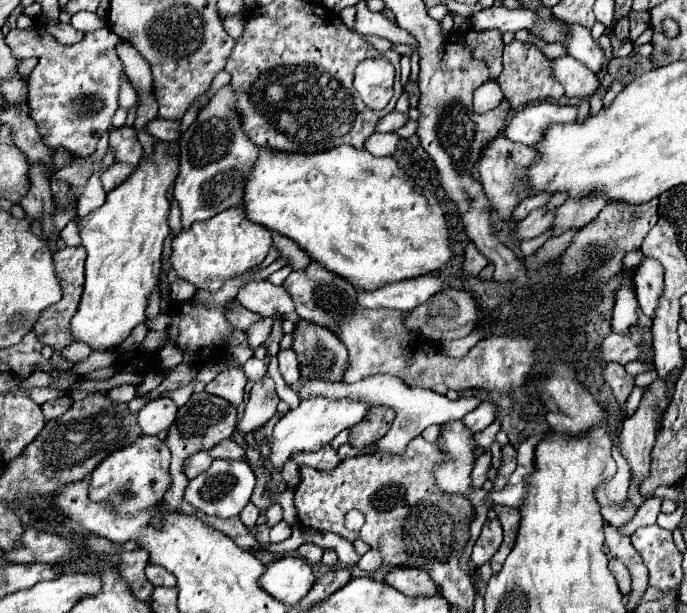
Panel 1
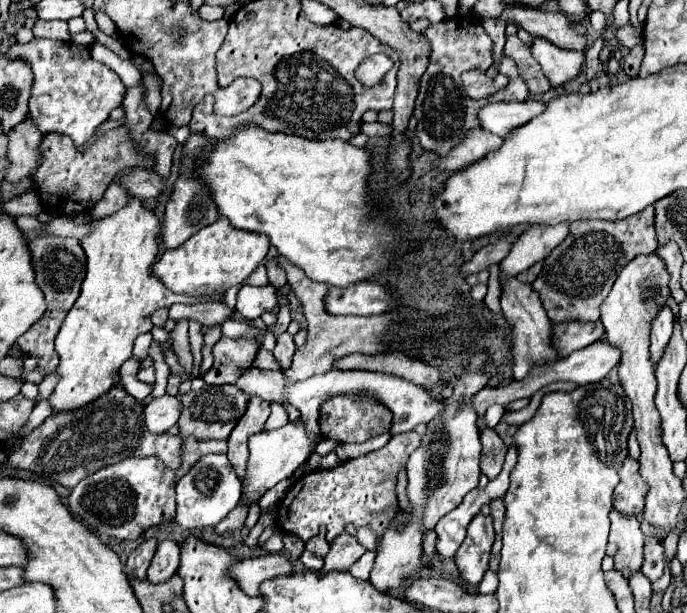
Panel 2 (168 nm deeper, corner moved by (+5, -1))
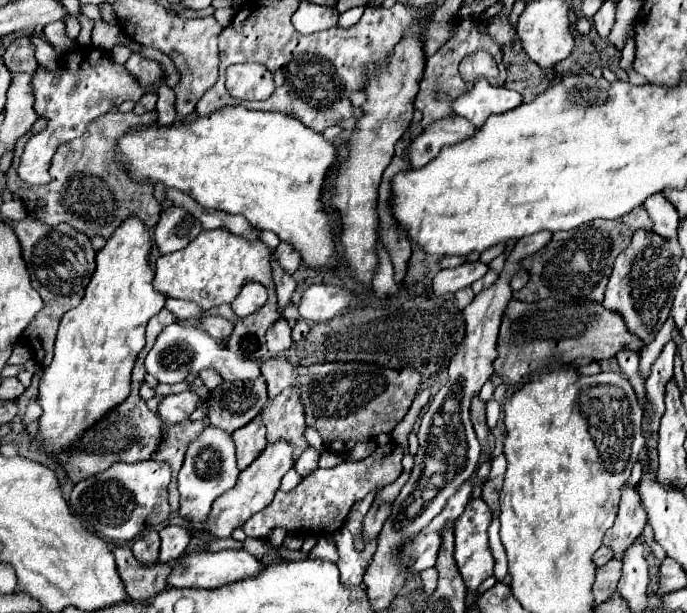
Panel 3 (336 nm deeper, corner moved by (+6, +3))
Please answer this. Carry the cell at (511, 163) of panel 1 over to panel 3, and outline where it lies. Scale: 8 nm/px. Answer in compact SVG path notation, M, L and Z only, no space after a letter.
M458 115L444 117L440 121L434 121L418 137L412 139L412 143L408 145L406 159L416 169L424 167L440 153L440 149L444 145L454 145L454 143L462 141L464 137L470 137L472 133L474 133L474 127L470 125L470 121L466 121Z

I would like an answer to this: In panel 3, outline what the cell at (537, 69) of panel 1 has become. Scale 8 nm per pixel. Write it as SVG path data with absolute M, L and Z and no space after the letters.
M477 51L472 55L466 56L462 61L459 66L459 72L465 82L472 82L482 77L497 77L499 74L494 58L485 51Z

